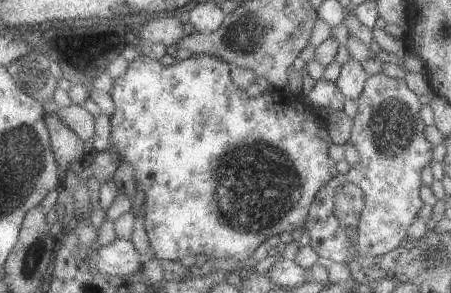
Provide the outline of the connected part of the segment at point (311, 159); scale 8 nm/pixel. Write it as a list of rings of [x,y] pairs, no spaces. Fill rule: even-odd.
[[[191,54],[184,56],[175,65],[164,66],[158,59],[148,55],[133,60],[125,75],[116,79],[116,86],[112,90],[112,96],[116,104],[116,112],[113,115],[113,135],[110,150],[116,150],[123,157],[125,165],[131,164],[135,169],[136,187],[143,188],[147,195],[147,209],[144,212],[145,226],[148,230],[152,250],[156,259],[178,262],[187,256],[200,257],[200,254],[208,254],[214,260],[220,258],[236,258],[240,262],[252,258],[258,248],[268,242],[271,237],[284,234],[284,232],[296,232],[300,228],[308,228],[308,222],[312,218],[312,206],[316,202],[322,189],[340,175],[338,162],[330,156],[330,146],[337,144],[330,134],[329,122],[320,118],[319,110],[316,110],[299,93],[299,96],[286,96],[279,90],[270,90],[257,98],[253,98],[242,90],[232,80],[234,65],[224,58],[207,54]]]

